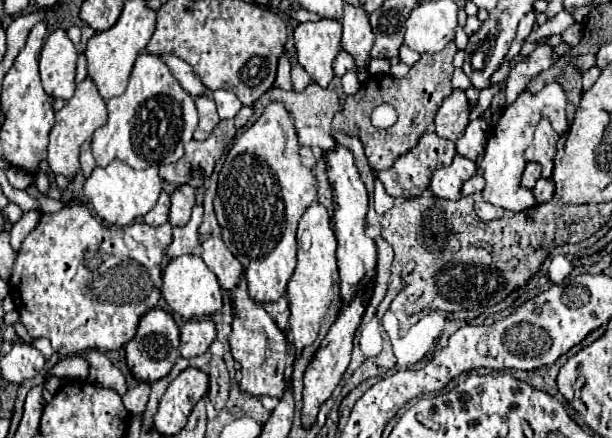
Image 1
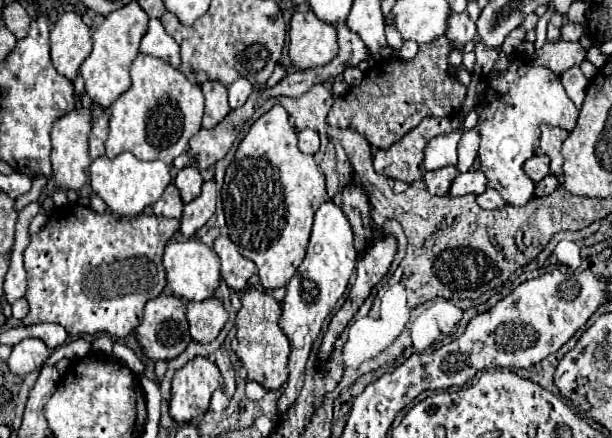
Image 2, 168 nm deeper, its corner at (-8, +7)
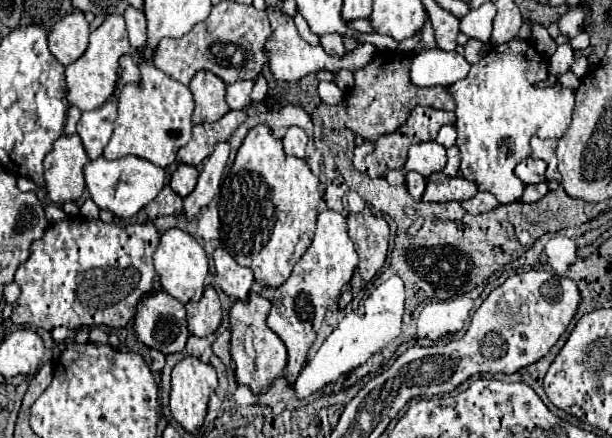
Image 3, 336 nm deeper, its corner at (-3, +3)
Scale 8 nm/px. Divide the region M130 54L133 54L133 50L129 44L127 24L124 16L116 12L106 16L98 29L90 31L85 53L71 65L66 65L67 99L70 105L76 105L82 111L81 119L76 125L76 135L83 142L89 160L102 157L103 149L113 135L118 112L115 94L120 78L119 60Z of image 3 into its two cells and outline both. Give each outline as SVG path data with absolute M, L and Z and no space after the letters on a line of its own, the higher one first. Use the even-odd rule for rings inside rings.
M117 12L106 16L98 29L90 31L85 53L71 65L66 65L65 81L69 104L76 105L83 112L99 109L109 99L114 98L120 78L119 60L121 60L121 57L130 54L133 54L133 50L129 44L127 24L124 22L124 16Z
M115 97L109 99L99 109L82 112L81 119L76 125L76 135L79 135L83 142L83 148L89 156L89 160L102 157L103 149L113 135L117 112Z

